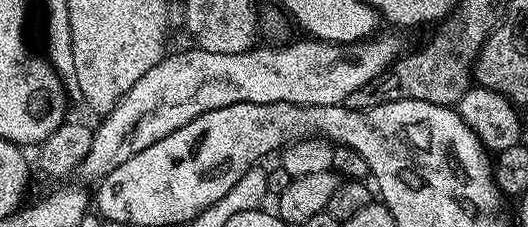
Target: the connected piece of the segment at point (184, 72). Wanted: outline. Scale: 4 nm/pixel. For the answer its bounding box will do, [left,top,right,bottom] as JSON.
[78,33,401,183]

